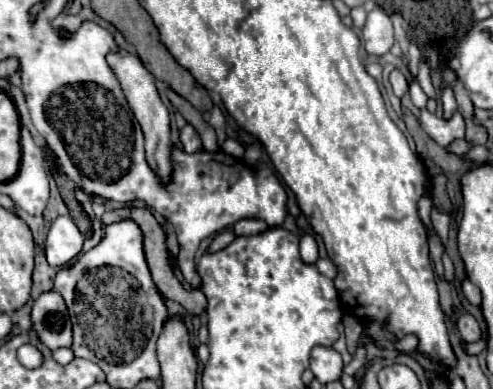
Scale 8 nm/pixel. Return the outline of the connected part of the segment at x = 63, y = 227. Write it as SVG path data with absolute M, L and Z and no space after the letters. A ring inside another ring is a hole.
M59 216L53 220L47 240L45 240L45 254L49 266L65 266L69 264L83 246L83 236L79 228L73 224L71 216Z

